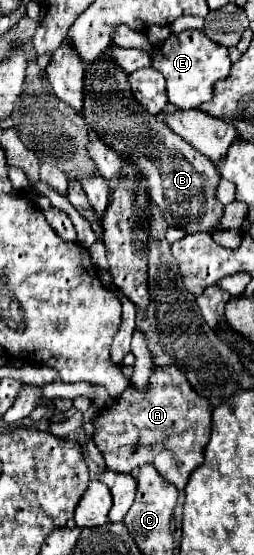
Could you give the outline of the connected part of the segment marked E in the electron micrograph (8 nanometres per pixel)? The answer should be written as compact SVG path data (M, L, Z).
M185 30L171 34L153 52L153 68L159 70L167 80L167 98L179 108L197 108L199 104L213 98L213 84L229 76L231 60L225 46L215 44L203 30Z

